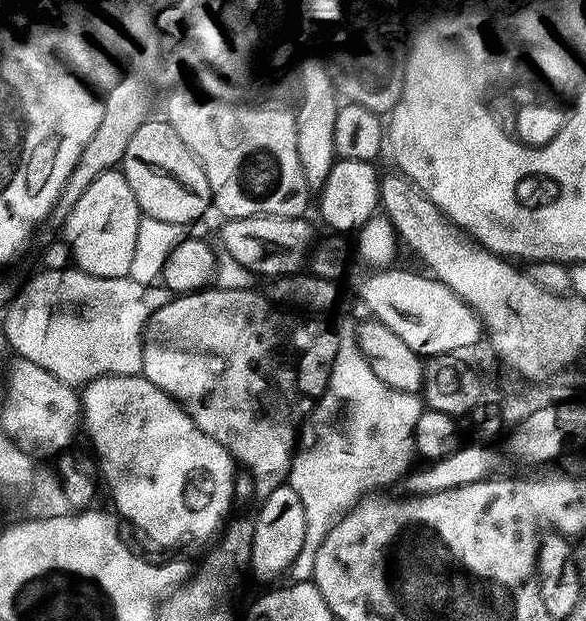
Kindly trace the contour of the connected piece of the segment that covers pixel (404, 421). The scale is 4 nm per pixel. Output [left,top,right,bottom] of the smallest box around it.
[288,336,424,558]

